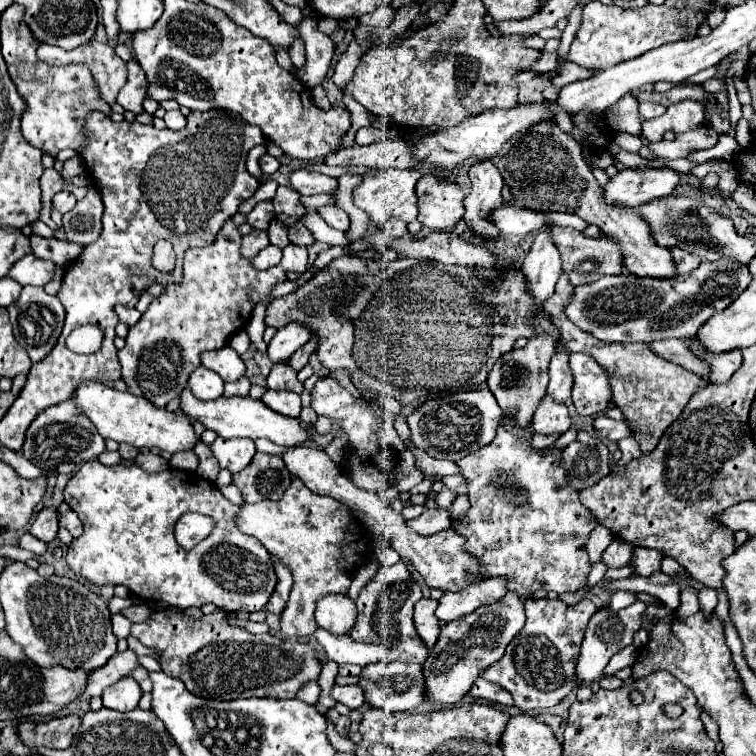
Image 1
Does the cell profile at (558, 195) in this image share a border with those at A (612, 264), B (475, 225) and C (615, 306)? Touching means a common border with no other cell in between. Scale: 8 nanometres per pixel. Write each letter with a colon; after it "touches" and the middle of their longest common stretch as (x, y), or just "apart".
A: touches (618, 246)
B: touches (500, 174)
C: touches (649, 276)

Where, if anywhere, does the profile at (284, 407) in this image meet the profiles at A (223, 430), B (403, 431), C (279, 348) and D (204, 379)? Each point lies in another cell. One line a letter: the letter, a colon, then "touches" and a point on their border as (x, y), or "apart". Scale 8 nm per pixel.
A: touches (276, 411)
B: apart
C: apart
D: apart

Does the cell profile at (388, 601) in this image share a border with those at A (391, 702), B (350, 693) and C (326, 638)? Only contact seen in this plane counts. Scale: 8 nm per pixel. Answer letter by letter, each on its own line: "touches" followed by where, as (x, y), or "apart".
A: touches (406, 661)
B: apart
C: touches (371, 642)

